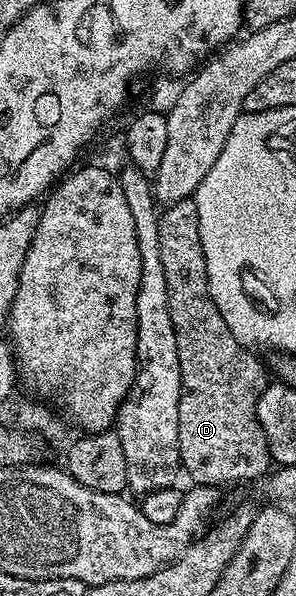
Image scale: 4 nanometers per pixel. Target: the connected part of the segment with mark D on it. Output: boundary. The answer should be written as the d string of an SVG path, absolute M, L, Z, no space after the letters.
M192 197L181 199L178 202L170 202L160 211L159 217L159 244L163 256L163 272L167 272L167 300L171 308L171 320L175 324L175 340L179 344L179 372L181 373L181 399L179 400L179 448L181 449L181 465L184 473L193 477L192 481L199 486L215 486L224 488L228 482L249 482L252 478L264 479L271 470L271 459L269 457L269 441L263 432L263 428L257 419L257 405L259 396L265 391L267 385L267 366L253 355L250 347L243 346L241 341L234 336L231 328L227 328L227 320L219 312L215 300L209 291L209 277L207 276L207 264L201 247L199 236L199 216L197 215L197 203Z

